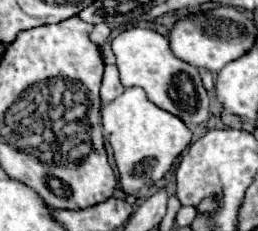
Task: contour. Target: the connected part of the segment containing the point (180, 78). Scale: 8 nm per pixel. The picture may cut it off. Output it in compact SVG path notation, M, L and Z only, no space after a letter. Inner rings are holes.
M129 28L111 40L113 54L117 58L117 68L121 74L121 84L125 88L141 86L147 98L159 108L175 114L187 126L201 124L209 116L209 96L199 78L195 66L175 58L169 50L169 40L149 28Z

